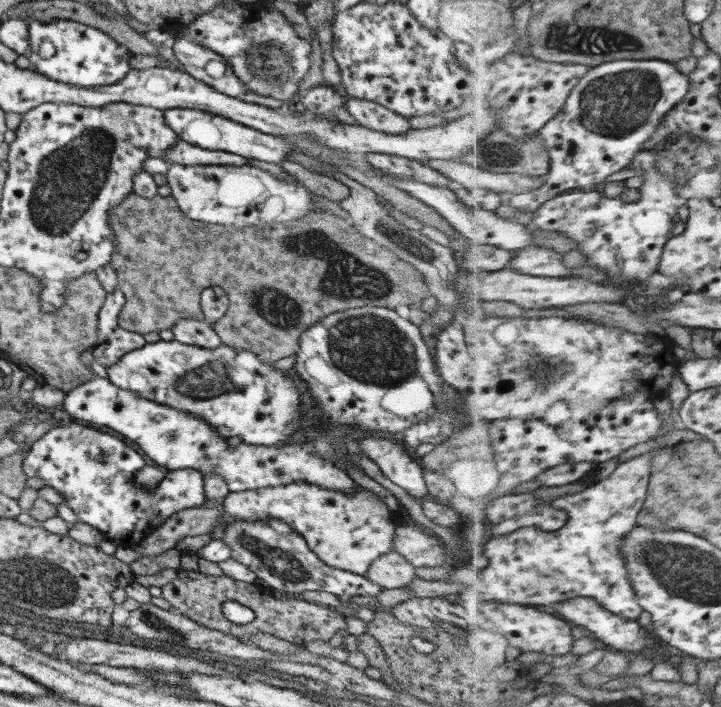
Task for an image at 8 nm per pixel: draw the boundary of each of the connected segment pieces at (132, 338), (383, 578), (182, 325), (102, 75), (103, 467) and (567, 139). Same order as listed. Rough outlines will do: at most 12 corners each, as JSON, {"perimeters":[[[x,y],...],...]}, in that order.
{"perimeters":[[[107,293],[98,314],[98,340],[90,349],[104,367],[147,344],[118,326],[125,294]],[[392,550],[364,575],[382,589],[403,588],[415,566]],[[182,318],[172,327],[174,341],[202,349],[220,347],[211,325]],[[29,20],[30,69],[79,87],[116,84],[133,53],[99,28]],[[68,423],[33,443],[29,477],[81,522],[136,546],[175,512],[209,505],[203,474],[135,487],[146,460]],[[667,60],[591,67],[539,134],[540,196],[631,166],[687,98]]]}

